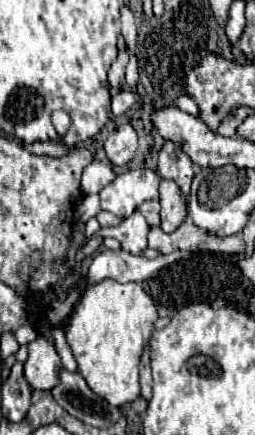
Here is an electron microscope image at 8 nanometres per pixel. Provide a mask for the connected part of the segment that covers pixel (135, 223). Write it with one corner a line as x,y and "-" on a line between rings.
135,211
133,215
125,217
119,225
99,229
95,236
113,237
123,245
125,251
131,251
133,255
141,255
143,249
147,247
147,233
149,233
149,225
145,217
139,211

